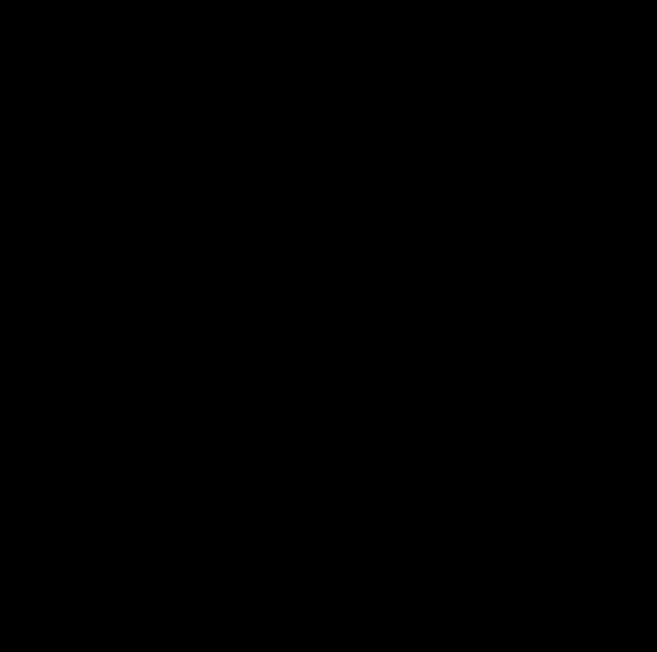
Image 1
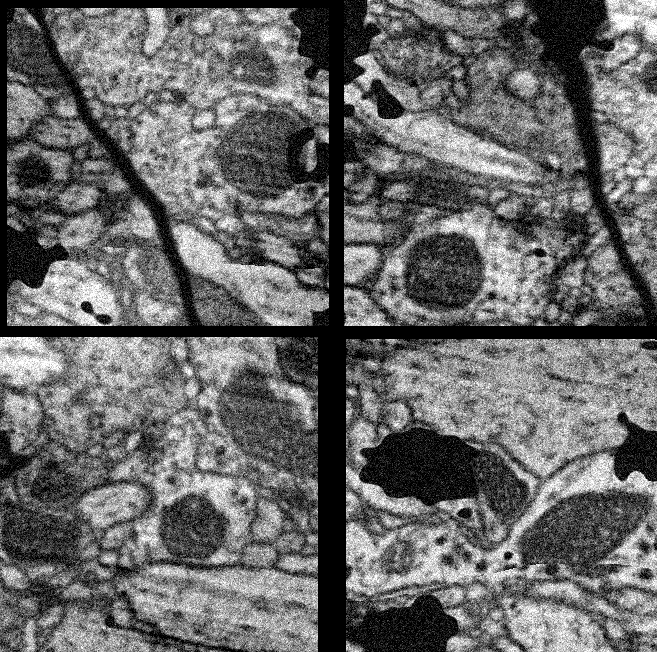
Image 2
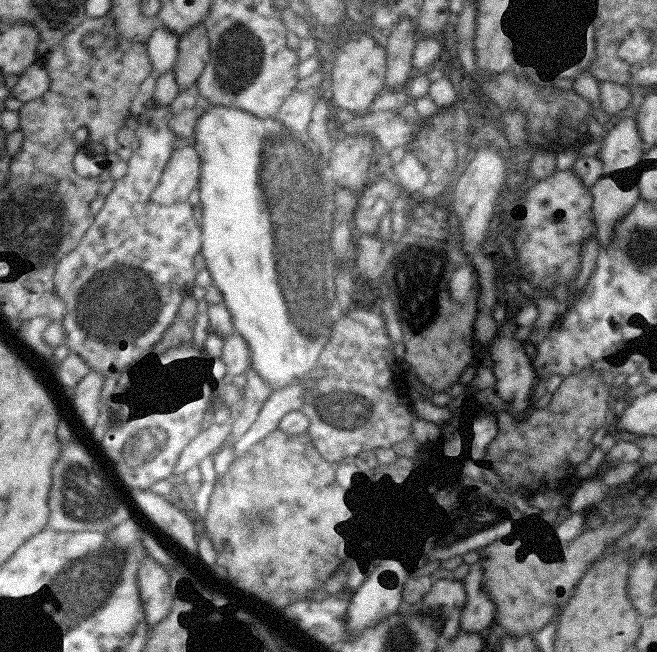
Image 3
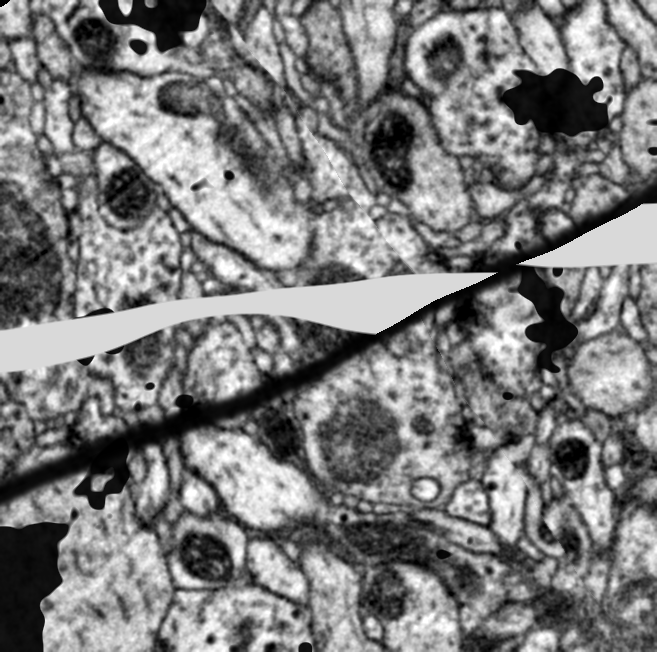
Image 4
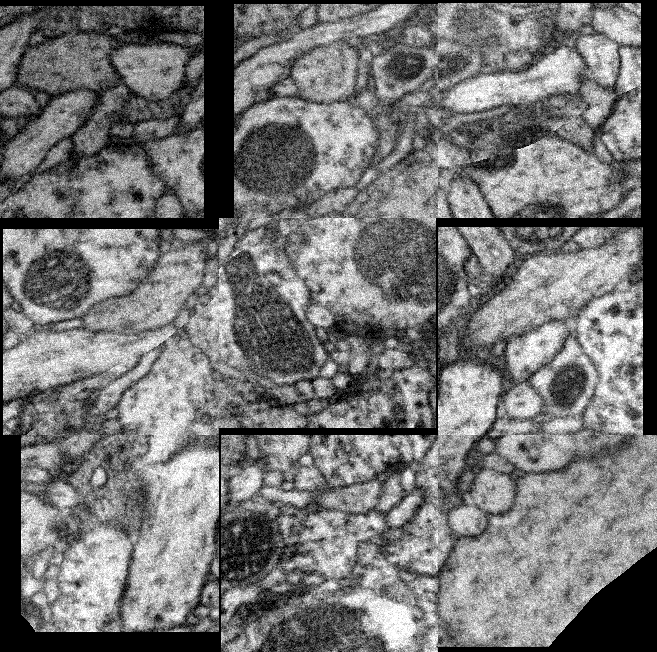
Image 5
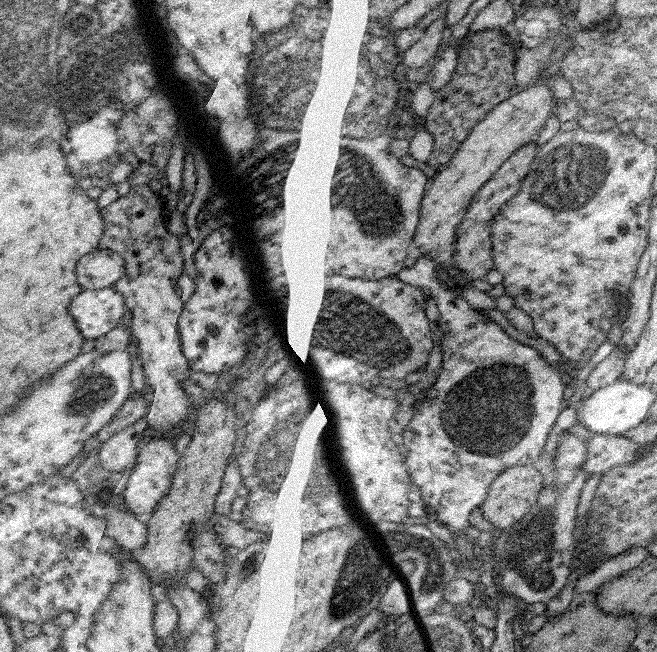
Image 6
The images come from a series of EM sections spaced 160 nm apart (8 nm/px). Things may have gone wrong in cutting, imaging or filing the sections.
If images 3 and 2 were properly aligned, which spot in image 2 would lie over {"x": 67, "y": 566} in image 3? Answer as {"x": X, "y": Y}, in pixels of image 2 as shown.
{"x": 573, "y": 512}

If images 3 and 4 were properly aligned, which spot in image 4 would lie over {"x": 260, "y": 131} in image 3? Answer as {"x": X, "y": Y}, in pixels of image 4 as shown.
{"x": 163, "y": 95}

